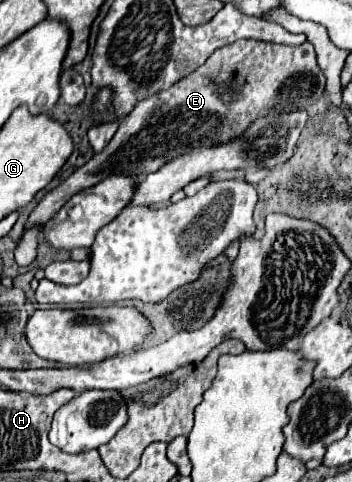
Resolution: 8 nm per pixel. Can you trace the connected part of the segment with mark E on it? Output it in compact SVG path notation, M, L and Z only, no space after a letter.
M236 40L218 48L198 70L184 76L168 90L140 100L134 110L120 120L120 128L112 142L40 200L30 214L26 228L32 224L42 226L66 204L68 198L84 188L96 186L110 174L128 178L146 176L168 164L172 158L188 154L192 148L218 146L240 138L256 118L308 110L324 96L324 90L326 76L316 64L314 46L308 40L300 46Z

